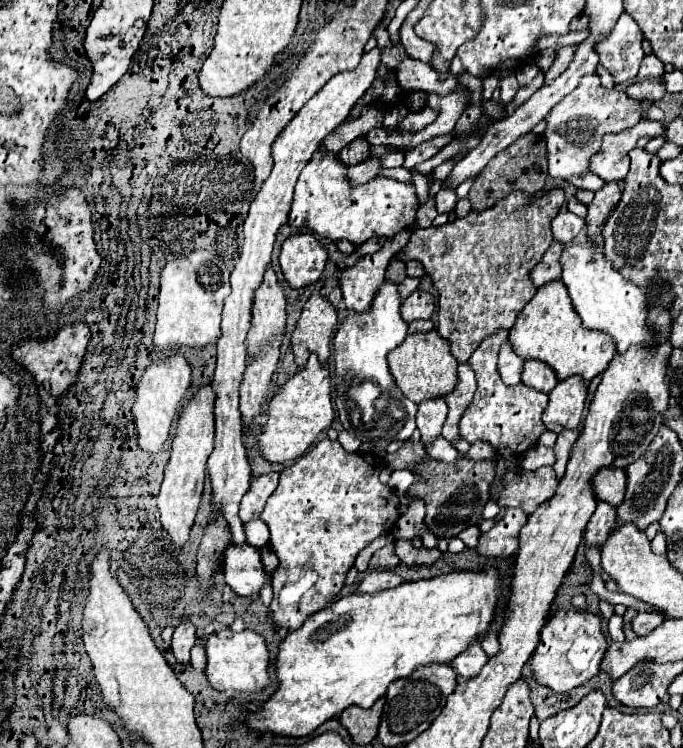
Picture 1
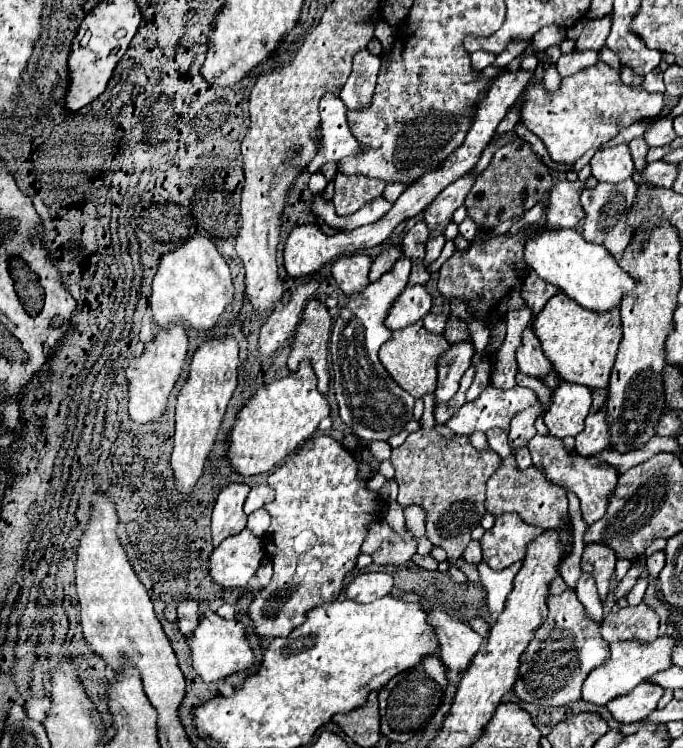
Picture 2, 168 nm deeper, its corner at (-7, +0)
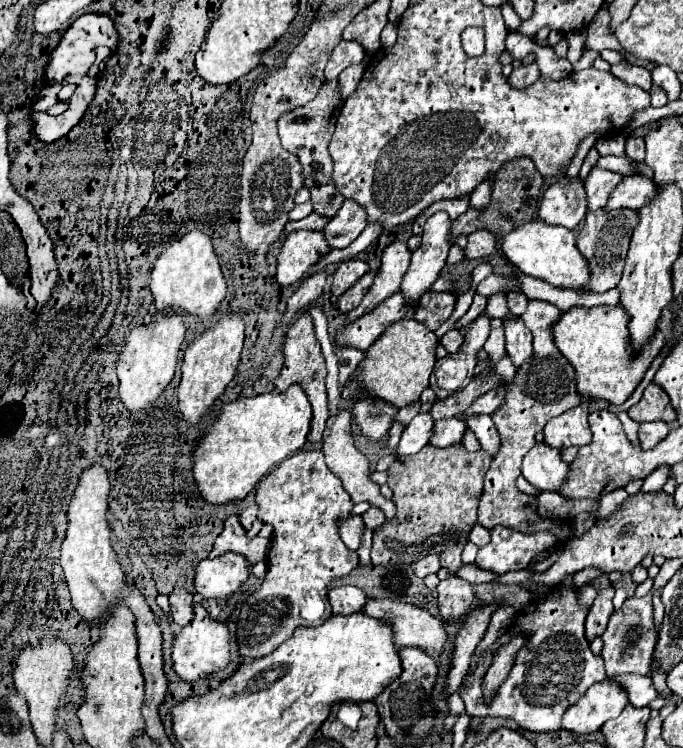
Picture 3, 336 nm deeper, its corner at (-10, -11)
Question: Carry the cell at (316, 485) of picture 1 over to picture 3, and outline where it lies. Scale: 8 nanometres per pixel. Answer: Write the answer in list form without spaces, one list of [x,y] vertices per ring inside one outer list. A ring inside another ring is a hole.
[[[320,450],[314,452],[296,452],[294,456],[286,458],[280,466],[272,468],[264,480],[256,486],[256,504],[258,504],[258,518],[262,518],[266,524],[274,526],[274,536],[272,536],[272,546],[266,554],[266,564],[268,572],[264,582],[258,586],[254,594],[250,594],[240,608],[238,616],[238,628],[236,628],[236,642],[238,642],[238,654],[240,658],[264,658],[272,654],[284,640],[288,640],[298,626],[318,626],[322,622],[312,624],[312,620],[326,620],[328,614],[328,582],[346,576],[352,572],[352,568],[358,566],[356,562],[356,552],[348,550],[344,542],[338,536],[338,518],[348,518],[352,510],[352,500],[348,492],[342,488],[342,482],[338,476],[334,476],[326,462],[324,454]],[[306,604],[314,606],[320,614],[308,614],[306,616]]]

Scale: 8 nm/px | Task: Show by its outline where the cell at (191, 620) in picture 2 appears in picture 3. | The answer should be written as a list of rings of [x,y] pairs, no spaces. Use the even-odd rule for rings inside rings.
[[[174,590],[170,594],[170,616],[178,628],[190,624],[194,612],[192,612],[192,594],[188,590]]]

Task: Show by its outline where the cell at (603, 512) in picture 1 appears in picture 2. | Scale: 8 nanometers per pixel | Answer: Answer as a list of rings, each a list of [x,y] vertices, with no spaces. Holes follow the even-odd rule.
[[[585,545],[581,569],[585,573],[595,575],[601,601],[609,593],[609,579],[615,571],[615,563],[617,563],[617,555],[613,553],[613,549],[607,549],[607,545]]]

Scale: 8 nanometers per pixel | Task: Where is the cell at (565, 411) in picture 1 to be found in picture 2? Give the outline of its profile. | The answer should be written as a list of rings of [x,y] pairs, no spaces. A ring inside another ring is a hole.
[[[561,381],[551,399],[551,407],[543,415],[549,433],[559,439],[567,435],[575,437],[577,433],[581,433],[585,417],[591,409],[591,389],[587,389],[585,385]]]

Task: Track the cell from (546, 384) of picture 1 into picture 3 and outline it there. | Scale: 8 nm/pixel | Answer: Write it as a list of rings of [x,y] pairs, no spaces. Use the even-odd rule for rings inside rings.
[[[520,318],[504,322],[502,328],[506,336],[506,352],[510,354],[514,366],[524,364],[532,356],[532,334]]]

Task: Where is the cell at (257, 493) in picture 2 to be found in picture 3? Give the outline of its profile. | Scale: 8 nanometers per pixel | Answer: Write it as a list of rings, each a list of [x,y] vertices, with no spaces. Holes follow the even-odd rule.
[[[254,504],[254,506],[248,506],[244,512],[240,512],[240,516],[238,516],[238,520],[240,520],[240,524],[246,528],[246,530],[250,530],[250,526],[252,526],[252,522],[256,520],[256,514],[258,514],[258,506]]]

